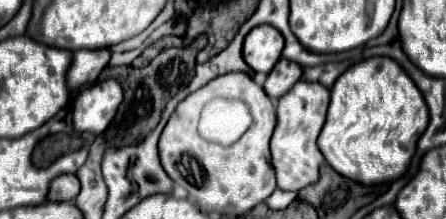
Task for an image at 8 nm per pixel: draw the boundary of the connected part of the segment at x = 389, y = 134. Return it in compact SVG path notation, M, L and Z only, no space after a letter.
M370 57L352 65L336 79L332 87L328 119L318 137L318 145L326 157L326 163L330 163L340 175L362 185L376 185L404 175L416 153L418 137L422 137L426 131L428 121L430 113L426 109L426 101L422 93L418 93L414 81L410 81L408 73L390 57Z

